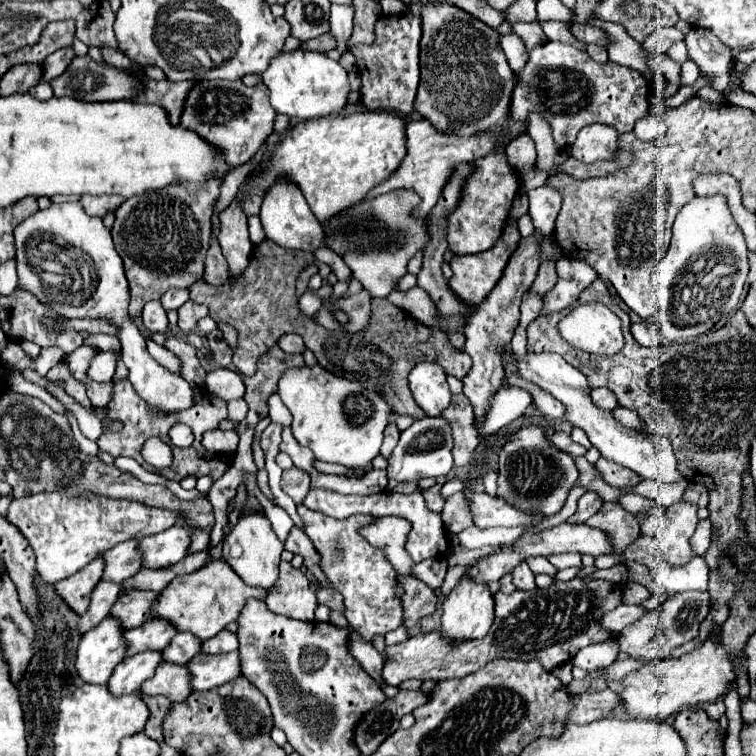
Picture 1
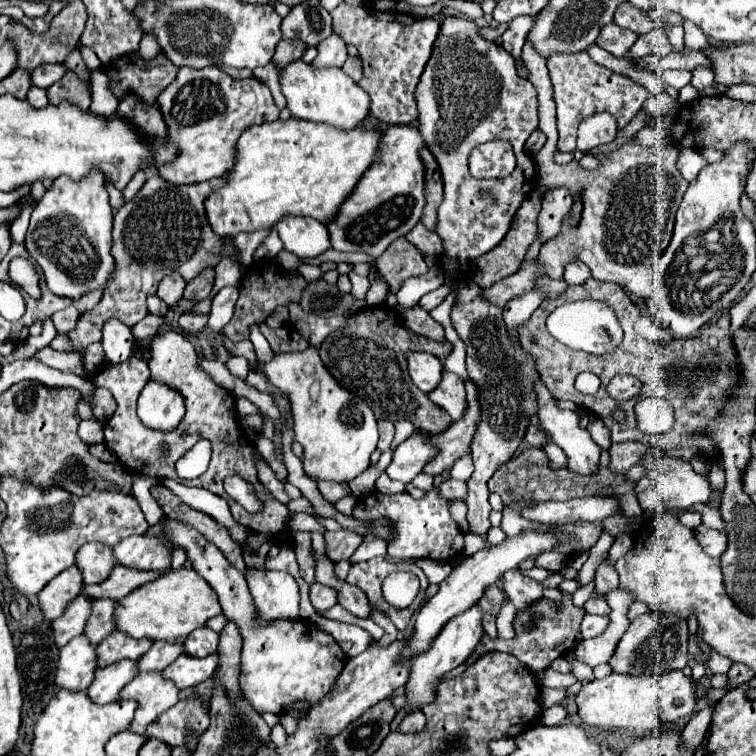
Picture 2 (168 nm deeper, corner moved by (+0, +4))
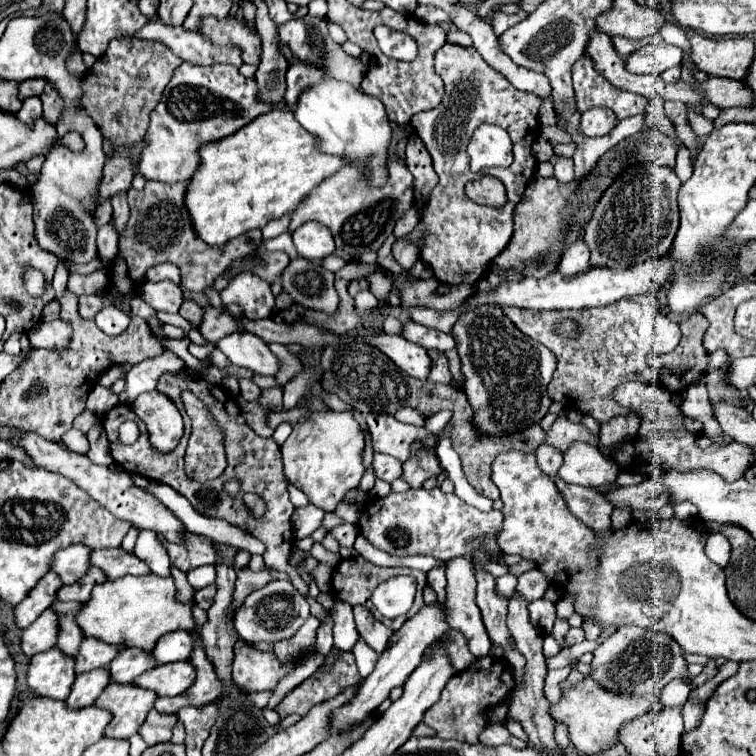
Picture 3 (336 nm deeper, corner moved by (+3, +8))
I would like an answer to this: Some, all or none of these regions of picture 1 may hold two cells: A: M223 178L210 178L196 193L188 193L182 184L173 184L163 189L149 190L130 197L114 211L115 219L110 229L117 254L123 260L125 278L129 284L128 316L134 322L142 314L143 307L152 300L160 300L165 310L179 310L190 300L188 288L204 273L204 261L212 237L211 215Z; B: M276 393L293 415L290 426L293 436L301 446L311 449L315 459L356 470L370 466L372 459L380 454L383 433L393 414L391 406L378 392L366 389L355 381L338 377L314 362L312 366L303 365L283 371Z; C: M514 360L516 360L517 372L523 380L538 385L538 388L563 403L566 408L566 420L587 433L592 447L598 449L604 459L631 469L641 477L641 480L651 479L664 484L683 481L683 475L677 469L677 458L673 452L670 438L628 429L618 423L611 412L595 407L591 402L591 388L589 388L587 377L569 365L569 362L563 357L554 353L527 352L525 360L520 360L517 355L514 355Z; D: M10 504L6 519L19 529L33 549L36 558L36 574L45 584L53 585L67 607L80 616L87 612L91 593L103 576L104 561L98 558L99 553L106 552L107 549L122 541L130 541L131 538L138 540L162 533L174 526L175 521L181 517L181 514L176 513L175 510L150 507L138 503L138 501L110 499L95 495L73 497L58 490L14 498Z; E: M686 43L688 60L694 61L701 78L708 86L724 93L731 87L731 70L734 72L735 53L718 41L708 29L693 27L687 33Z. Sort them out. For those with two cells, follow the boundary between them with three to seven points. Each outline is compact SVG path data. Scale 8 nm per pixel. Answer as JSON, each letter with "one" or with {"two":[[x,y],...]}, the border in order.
{"A":{"two":[[187,288],[170,287],[160,299]]},"B":"one","C":"one","D":{"two":[[97,558],[90,560],[76,572],[62,578],[53,585]]},"E":"one"}

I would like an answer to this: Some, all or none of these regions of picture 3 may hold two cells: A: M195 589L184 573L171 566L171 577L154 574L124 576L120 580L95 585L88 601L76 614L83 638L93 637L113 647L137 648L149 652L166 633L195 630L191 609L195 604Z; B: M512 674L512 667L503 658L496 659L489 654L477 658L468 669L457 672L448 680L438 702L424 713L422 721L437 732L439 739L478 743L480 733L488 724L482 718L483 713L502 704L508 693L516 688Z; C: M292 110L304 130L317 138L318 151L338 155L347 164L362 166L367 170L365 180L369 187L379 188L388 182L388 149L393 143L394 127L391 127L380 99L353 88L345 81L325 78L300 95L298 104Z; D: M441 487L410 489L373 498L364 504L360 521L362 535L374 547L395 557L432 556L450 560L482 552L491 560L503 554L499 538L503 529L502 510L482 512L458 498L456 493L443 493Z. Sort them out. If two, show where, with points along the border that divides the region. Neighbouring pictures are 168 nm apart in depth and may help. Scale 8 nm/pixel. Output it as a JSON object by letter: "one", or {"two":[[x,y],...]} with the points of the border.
{"A":{"two":[[171,577],[175,588],[175,597],[180,602],[194,602]]},"B":"one","C":"one","D":"one"}

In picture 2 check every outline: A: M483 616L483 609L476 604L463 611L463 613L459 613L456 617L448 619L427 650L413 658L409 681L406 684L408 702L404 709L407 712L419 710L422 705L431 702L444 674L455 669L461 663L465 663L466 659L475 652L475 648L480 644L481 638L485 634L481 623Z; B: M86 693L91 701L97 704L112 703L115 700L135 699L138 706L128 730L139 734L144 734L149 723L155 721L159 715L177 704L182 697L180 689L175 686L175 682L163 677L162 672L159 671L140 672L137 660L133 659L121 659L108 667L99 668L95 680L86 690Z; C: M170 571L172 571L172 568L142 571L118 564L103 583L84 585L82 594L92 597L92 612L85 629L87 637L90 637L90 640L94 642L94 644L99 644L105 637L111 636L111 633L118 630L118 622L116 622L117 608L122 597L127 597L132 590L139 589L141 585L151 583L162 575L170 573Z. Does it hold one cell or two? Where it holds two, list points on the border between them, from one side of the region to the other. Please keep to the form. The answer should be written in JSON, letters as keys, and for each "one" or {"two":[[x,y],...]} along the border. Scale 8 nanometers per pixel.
{"A":"one","B":{"two":[[139,671],[121,690],[118,699]]},"C":{"two":[[92,600],[99,597],[110,597],[119,601]]}}

